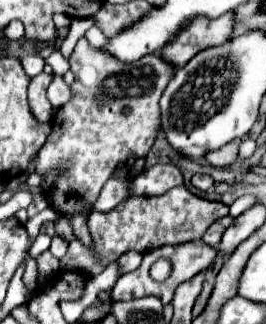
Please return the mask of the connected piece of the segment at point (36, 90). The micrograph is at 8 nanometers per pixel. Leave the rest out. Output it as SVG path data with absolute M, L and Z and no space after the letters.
M37 74L31 78L29 82L29 106L31 106L31 112L33 116L39 120L39 122L47 122L49 120L49 114L51 114L51 102L47 98L47 88L53 80L53 74Z

